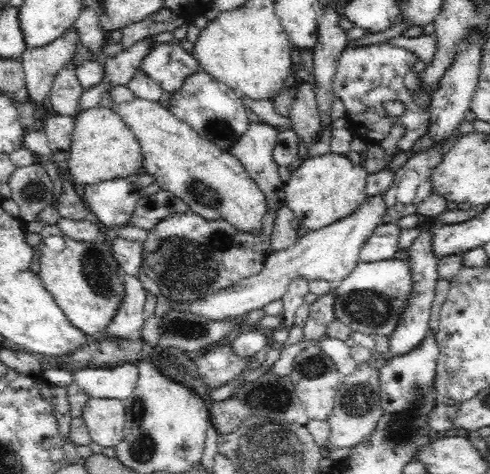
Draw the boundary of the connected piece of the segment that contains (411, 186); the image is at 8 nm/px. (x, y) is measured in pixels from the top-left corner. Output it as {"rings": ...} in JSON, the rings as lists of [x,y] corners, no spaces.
{"rings":[[[457,127],[454,130],[454,135],[445,142],[442,142],[440,145],[431,145],[426,151],[411,155],[403,166],[396,170],[391,186],[382,194],[387,205],[386,214],[389,214],[393,221],[397,221],[399,218],[403,218],[403,216],[409,216],[409,214],[416,214],[416,204],[425,200],[427,195],[432,193],[430,183],[432,170],[435,170],[435,167],[441,162],[443,155],[453,146],[453,143],[460,135],[459,127]]]}

